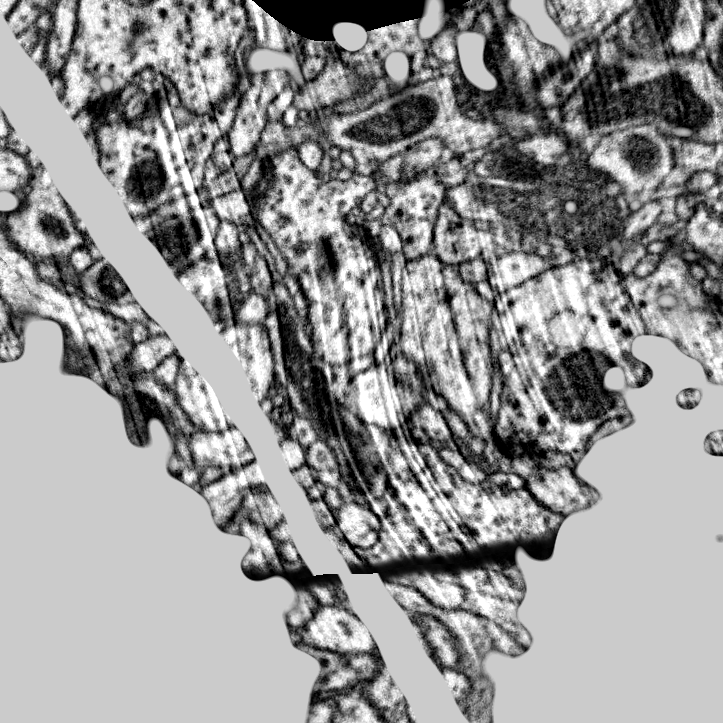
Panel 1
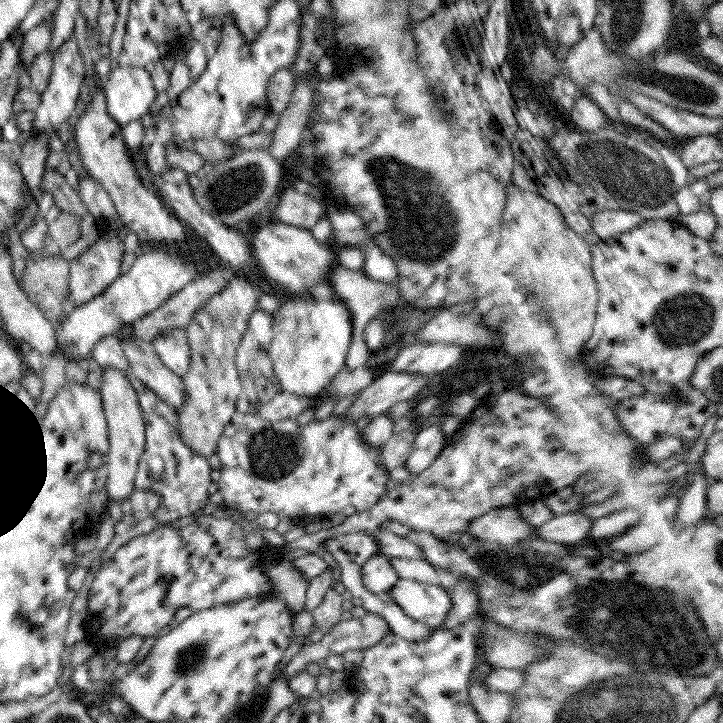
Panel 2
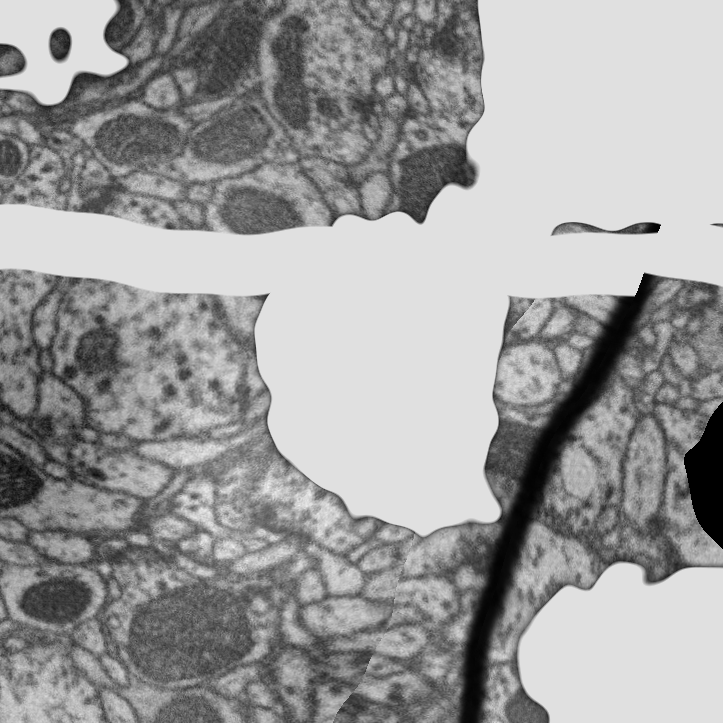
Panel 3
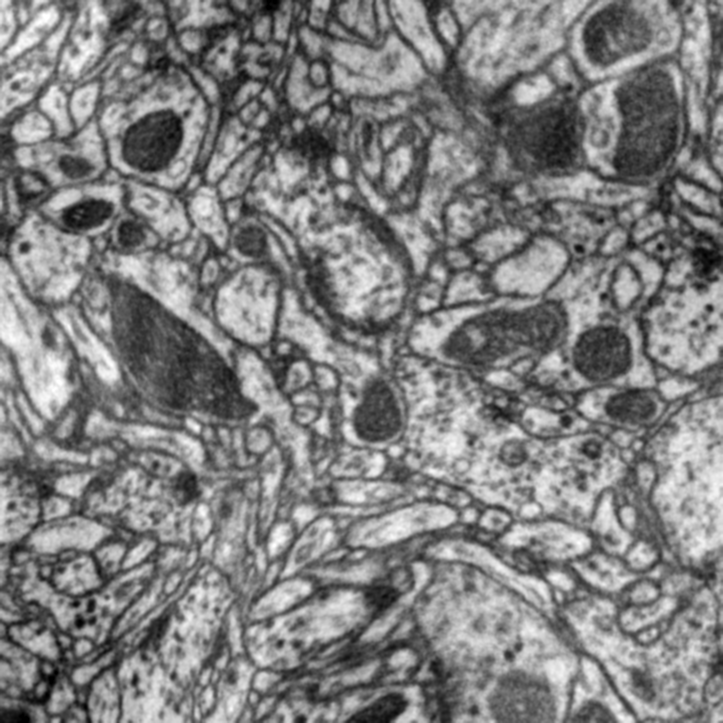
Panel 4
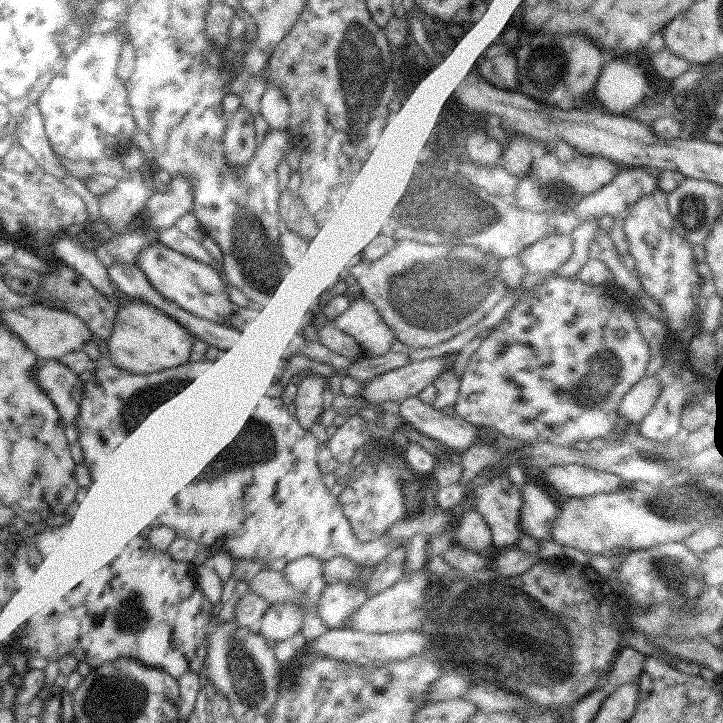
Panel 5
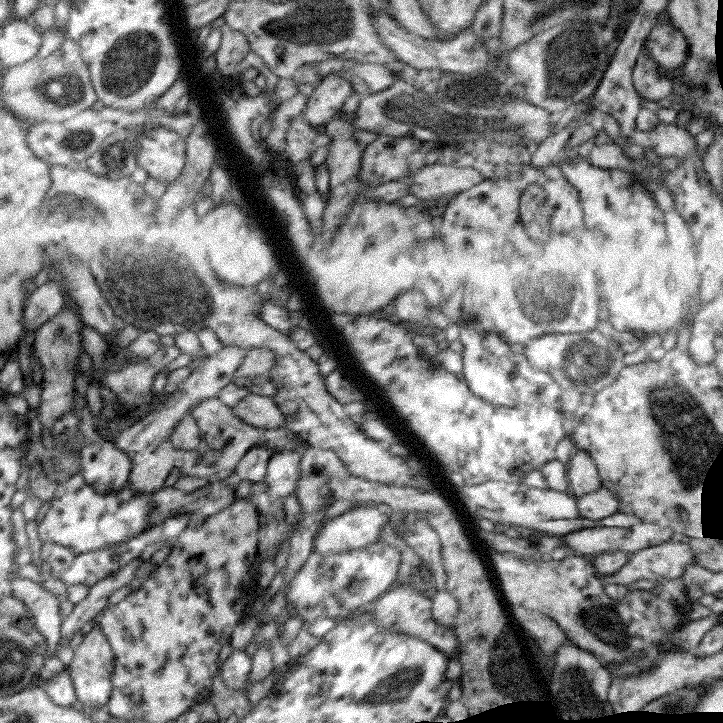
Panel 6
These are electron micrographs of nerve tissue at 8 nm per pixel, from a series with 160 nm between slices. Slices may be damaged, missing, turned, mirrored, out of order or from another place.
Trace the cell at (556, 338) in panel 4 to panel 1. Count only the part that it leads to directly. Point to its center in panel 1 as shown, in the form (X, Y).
(389, 399)

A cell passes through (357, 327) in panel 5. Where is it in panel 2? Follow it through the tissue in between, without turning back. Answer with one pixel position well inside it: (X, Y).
(487, 194)

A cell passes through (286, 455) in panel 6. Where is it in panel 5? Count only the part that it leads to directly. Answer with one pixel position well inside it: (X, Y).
(277, 622)

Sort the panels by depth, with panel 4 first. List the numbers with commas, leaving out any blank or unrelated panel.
4, 6, 1, 2, 3, 5

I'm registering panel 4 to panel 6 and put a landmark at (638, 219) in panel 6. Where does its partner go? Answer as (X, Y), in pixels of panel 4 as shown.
(722, 285)

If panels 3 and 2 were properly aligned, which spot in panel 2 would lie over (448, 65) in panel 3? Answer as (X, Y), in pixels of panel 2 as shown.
(357, 63)

